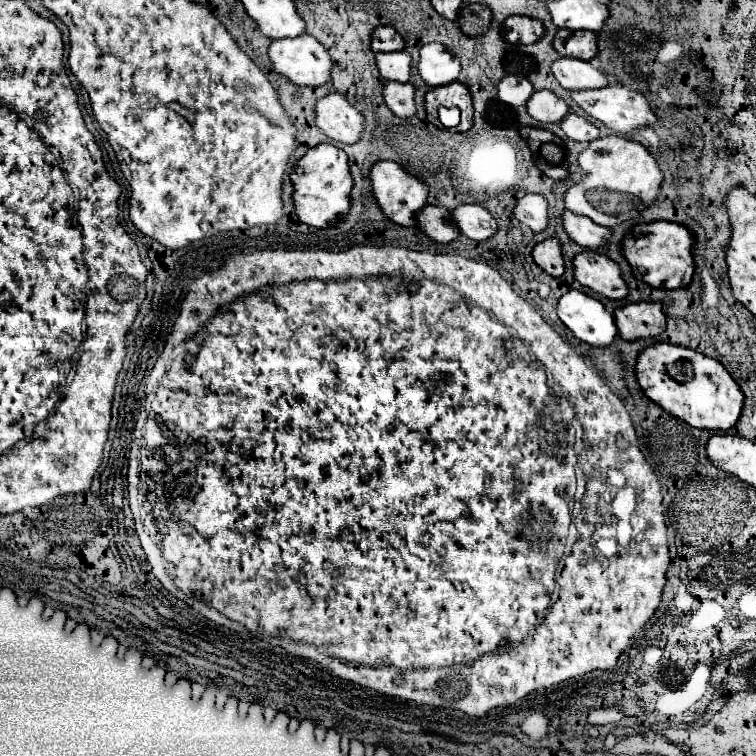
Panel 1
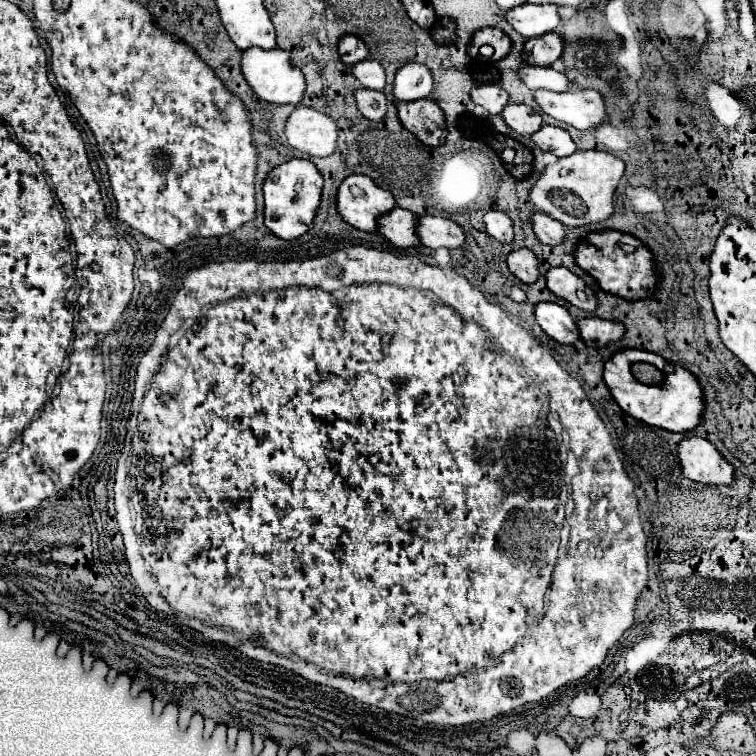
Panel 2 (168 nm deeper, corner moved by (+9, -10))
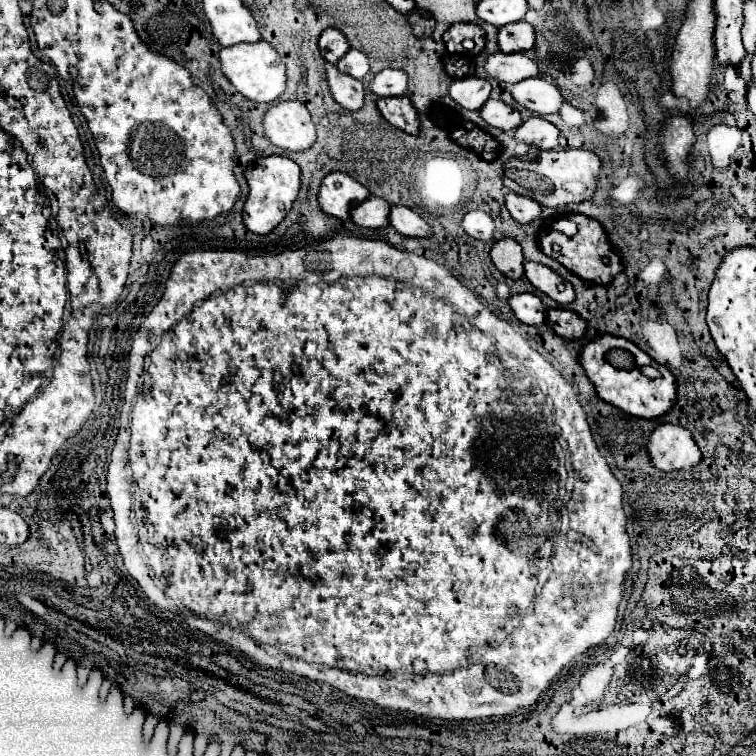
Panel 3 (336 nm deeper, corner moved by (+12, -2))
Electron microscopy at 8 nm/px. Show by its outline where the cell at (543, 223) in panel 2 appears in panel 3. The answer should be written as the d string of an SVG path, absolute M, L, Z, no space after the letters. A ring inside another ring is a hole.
M514 192L506 194L504 204L506 204L508 212L512 214L512 218L518 220L520 224L534 222L540 216L540 210L542 210L536 200L528 198L528 196L522 196L522 194L514 194Z

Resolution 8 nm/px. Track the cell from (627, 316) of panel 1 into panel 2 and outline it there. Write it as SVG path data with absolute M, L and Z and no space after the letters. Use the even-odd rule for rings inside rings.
M585 318L579 322L579 332L583 332L583 342L587 346L605 346L625 338L627 328L617 320L603 318Z

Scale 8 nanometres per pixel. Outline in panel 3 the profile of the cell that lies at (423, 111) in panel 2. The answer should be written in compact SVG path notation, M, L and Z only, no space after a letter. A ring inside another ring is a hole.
M396 96L396 98L378 98L376 106L386 122L400 128L406 134L418 134L420 122L416 118L416 108L412 106L410 98Z

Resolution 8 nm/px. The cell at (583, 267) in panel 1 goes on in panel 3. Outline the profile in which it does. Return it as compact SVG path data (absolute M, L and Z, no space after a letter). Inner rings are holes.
M524 262L524 276L528 278L528 282L536 290L544 292L546 296L550 296L552 300L556 300L558 304L570 304L576 298L572 284L566 282L566 280L562 280L548 266L542 266L538 262Z

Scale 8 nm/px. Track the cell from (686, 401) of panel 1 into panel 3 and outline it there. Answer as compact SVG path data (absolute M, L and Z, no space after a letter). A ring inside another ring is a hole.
M612 334L598 336L598 338L590 340L582 348L582 352L578 356L578 362L584 368L584 374L588 376L588 380L592 382L596 394L604 402L608 402L608 404L624 410L626 414L632 414L632 416L638 416L638 418L660 418L662 414L666 414L676 404L676 378L670 374L670 370L664 368L664 366L660 366L658 362L654 362L646 352L642 352L636 344L632 344L626 338L612 336ZM612 348L624 348L624 350L628 350L634 356L634 360L636 360L638 366L654 366L654 368L658 368L662 372L662 378L648 380L648 378L644 378L640 374L640 370L618 370L618 368L610 366L606 362L604 354L608 350L612 350Z

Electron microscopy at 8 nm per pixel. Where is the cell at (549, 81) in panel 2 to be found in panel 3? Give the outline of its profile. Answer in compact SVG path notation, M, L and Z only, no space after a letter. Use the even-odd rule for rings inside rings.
M494 52L486 58L486 74L498 82L514 84L526 78L538 76L538 64L524 56L524 54L504 54L504 52Z

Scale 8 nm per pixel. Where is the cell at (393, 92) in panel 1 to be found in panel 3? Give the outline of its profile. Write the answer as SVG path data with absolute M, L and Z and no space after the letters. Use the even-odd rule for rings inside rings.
M326 62L324 68L332 98L346 110L360 110L364 104L364 84L348 74L340 74L330 62Z

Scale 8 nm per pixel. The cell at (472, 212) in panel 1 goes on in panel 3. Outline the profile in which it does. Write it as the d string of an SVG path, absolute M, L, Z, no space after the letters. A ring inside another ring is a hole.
M390 206L388 222L392 228L396 228L396 232L412 238L422 238L422 236L428 236L430 232L428 222L422 220L416 212L412 212L406 206Z

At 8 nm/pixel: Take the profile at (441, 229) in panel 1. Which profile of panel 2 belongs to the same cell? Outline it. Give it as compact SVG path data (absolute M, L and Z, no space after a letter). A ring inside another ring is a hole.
M395 208L389 214L385 214L379 222L381 222L379 232L389 242L393 242L397 248L421 246L419 236L417 236L417 228L415 228L417 222L419 222L417 214L403 210L403 208Z

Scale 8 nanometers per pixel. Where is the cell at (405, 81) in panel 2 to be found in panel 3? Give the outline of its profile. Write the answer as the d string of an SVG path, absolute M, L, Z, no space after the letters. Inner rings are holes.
M382 70L374 74L374 78L368 84L368 90L380 98L388 96L402 96L408 88L408 78L402 70Z

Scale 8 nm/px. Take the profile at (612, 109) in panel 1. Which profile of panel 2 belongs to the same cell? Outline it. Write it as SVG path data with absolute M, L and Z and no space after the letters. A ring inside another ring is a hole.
M537 90L535 100L545 114L561 120L577 130L593 130L607 122L605 98L597 90L569 90L569 92L549 92Z

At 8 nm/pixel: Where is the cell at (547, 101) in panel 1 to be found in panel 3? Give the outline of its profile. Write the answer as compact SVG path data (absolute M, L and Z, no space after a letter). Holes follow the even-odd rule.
M494 98L486 100L486 104L480 108L480 116L484 122L488 122L490 126L500 128L500 130L514 130L522 122L518 110L510 108L508 104L504 104L500 100L494 100Z

